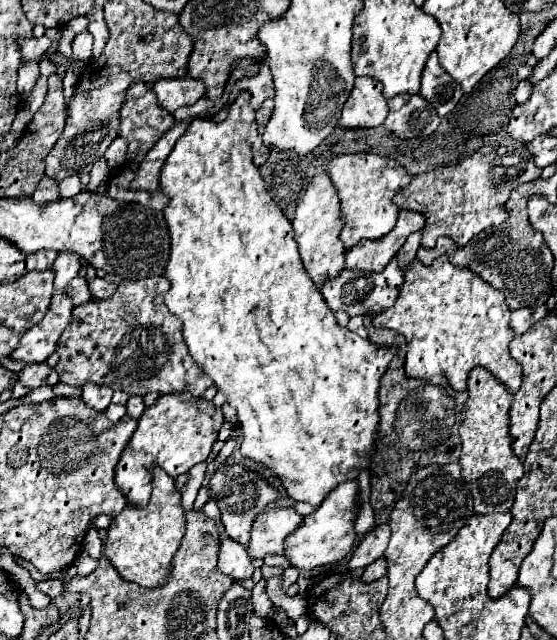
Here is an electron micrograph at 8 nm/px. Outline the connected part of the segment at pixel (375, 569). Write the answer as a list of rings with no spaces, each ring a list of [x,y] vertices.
[[[382,556],[382,558],[378,558],[376,562],[372,562],[370,566],[366,566],[366,570],[364,570],[364,574],[362,574],[362,580],[364,582],[374,582],[374,580],[378,580],[380,576],[384,576],[386,574],[386,558]]]

